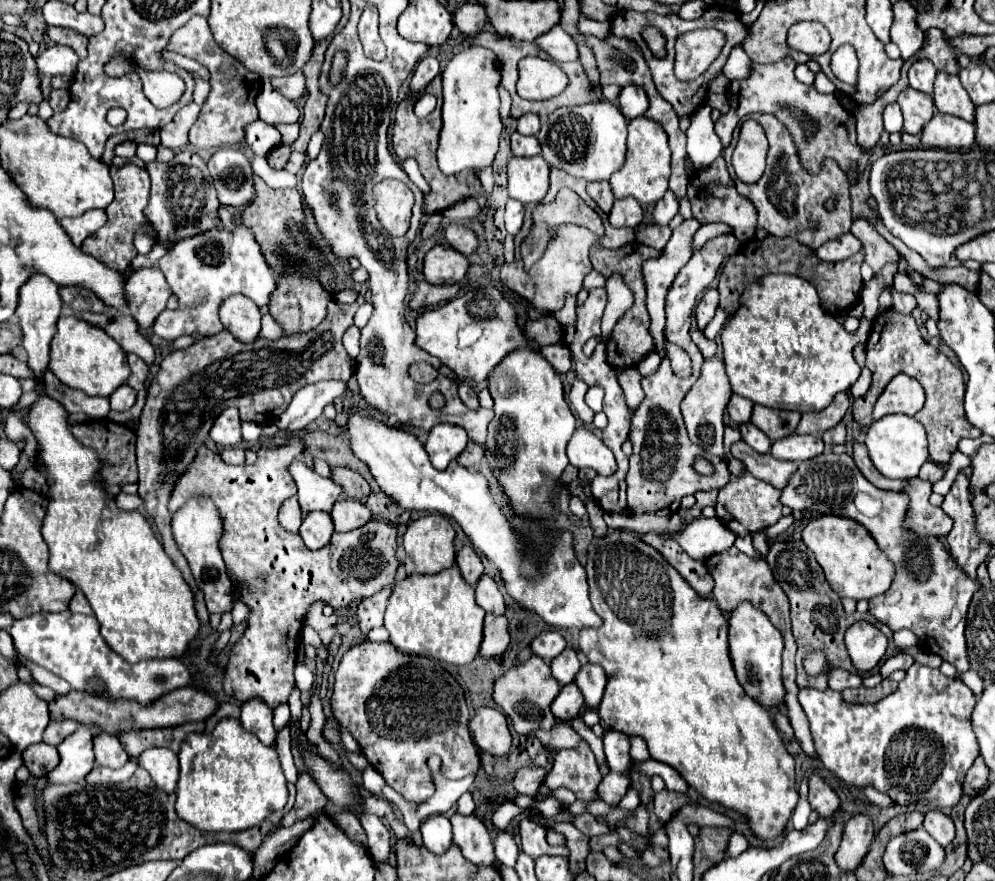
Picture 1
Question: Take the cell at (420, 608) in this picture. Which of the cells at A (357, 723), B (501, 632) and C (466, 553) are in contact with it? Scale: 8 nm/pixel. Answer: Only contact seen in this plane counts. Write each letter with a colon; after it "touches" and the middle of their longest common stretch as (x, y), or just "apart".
A: touches (415, 654)
B: touches (482, 633)
C: touches (463, 576)

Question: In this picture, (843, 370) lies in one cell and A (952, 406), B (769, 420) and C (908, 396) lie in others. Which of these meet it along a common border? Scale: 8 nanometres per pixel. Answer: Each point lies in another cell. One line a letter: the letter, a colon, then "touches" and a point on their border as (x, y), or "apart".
A: touches (869, 335)
B: touches (776, 409)
C: apart

